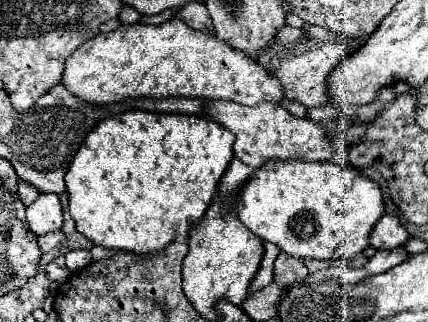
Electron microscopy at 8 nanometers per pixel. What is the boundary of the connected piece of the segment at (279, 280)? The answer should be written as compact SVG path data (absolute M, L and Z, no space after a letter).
M283 251L277 255L277 259L275 259L275 283L279 287L291 285L291 283L295 283L299 279L305 279L307 273L309 271L307 271L307 267L303 265L301 259L291 257L291 255L283 253Z

